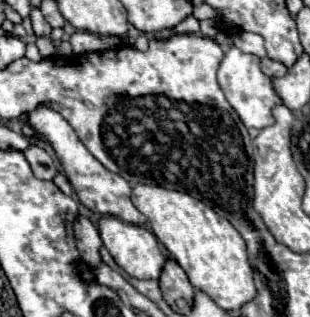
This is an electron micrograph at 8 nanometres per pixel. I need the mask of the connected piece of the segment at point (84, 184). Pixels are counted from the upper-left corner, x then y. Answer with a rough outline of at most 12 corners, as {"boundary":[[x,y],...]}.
{"boundary":[[56,110],[28,124],[50,142],[62,174],[96,214],[146,224],[130,184],[88,152]]}

